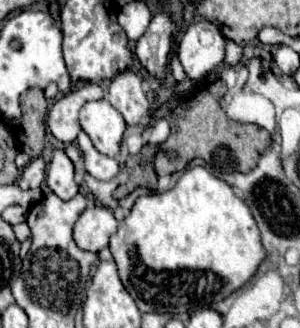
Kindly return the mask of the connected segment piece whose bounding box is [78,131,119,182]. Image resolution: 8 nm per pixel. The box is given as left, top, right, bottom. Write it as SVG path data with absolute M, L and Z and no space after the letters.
M80 131L80 135L78 135L78 147L84 153L87 175L92 175L94 179L100 179L100 181L112 181L112 179L117 178L116 181L119 182L118 163L112 157L98 153L92 147L92 141L90 141L90 137L84 131Z

